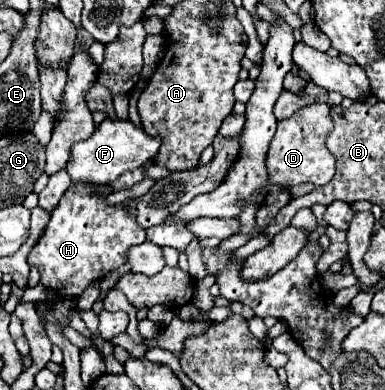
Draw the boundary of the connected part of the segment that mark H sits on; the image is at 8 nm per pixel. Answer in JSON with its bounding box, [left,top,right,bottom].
[28,184,146,298]

